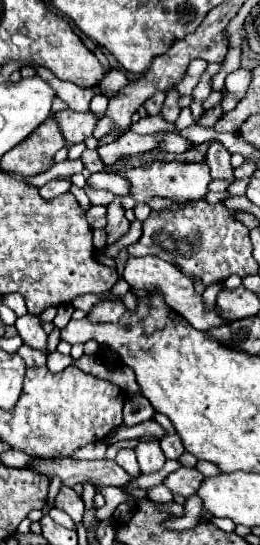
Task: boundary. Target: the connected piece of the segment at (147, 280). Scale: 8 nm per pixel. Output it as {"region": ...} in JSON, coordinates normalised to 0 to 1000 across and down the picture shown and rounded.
{"region":[[[550,470],[550,473],[496,473],[481,484],[481,499],[473,510],[488,514],[488,521],[519,532],[558,532],[581,539],[619,539],[635,547],[635,558],[658,561],[673,572],[688,572],[704,583],[727,587],[727,594],[758,606],[796,606],[819,598],[850,598],[865,594],[865,587],[850,580],[835,580],[827,569],[788,572],[781,561],[781,547],[750,539],[742,532],[742,517],[719,514],[719,506],[704,506],[665,484],[612,477],[604,470]]]}

